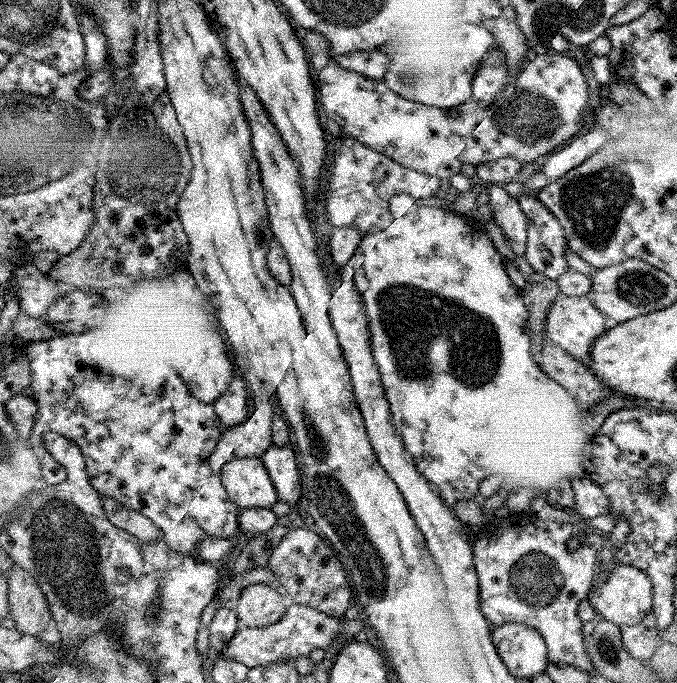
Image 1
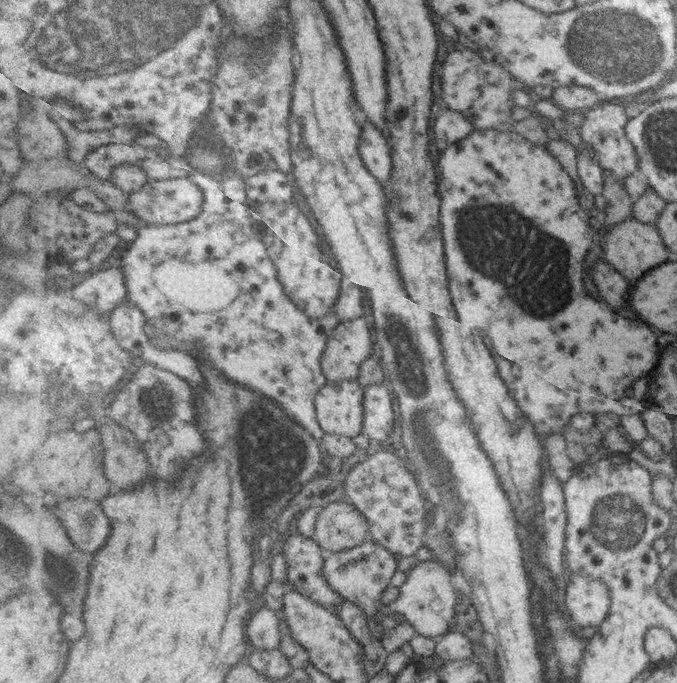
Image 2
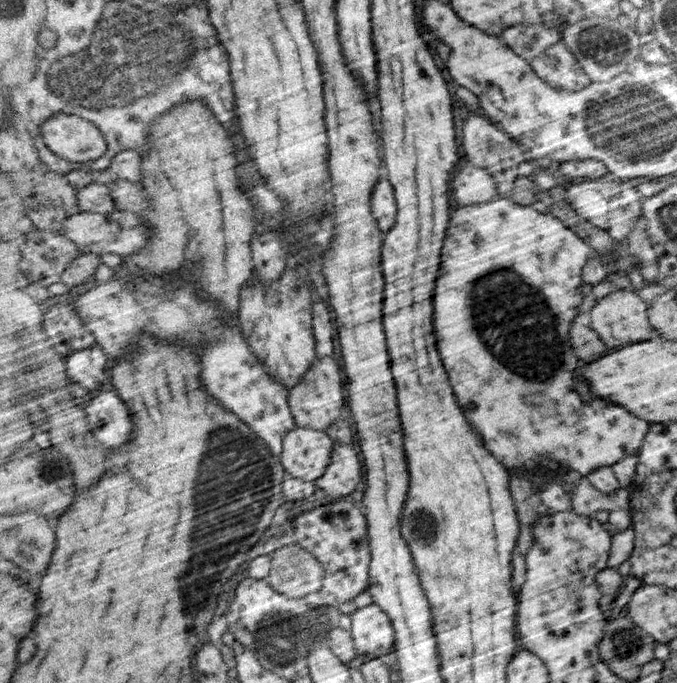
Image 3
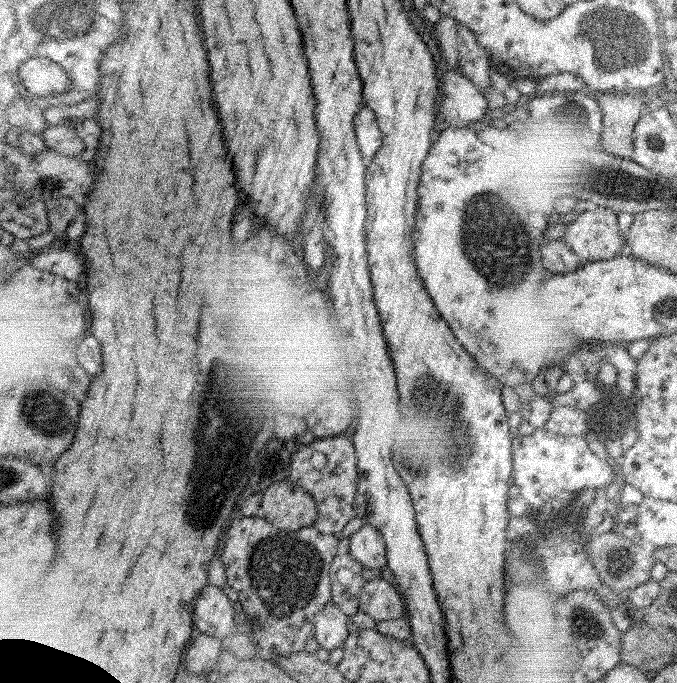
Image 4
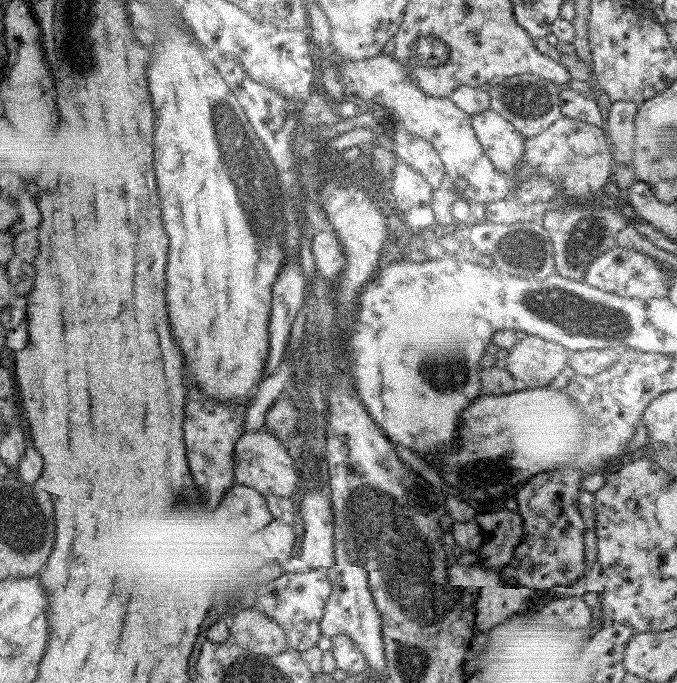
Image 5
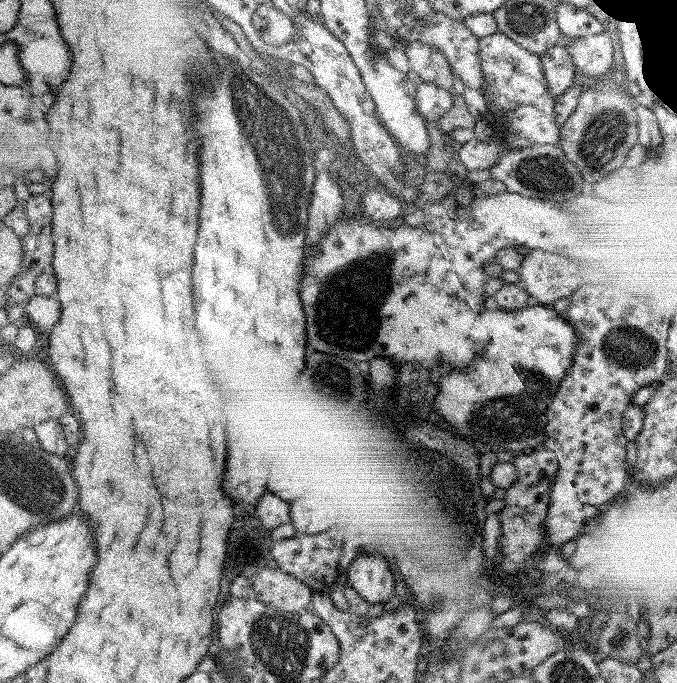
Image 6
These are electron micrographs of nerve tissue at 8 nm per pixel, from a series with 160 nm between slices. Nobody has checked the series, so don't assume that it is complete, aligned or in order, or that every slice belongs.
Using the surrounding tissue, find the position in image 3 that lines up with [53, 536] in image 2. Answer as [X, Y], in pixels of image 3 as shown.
[6, 556]

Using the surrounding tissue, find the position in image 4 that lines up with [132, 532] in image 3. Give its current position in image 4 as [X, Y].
[127, 473]

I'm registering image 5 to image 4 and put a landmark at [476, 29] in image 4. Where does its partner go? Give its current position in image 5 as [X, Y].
[432, 153]

